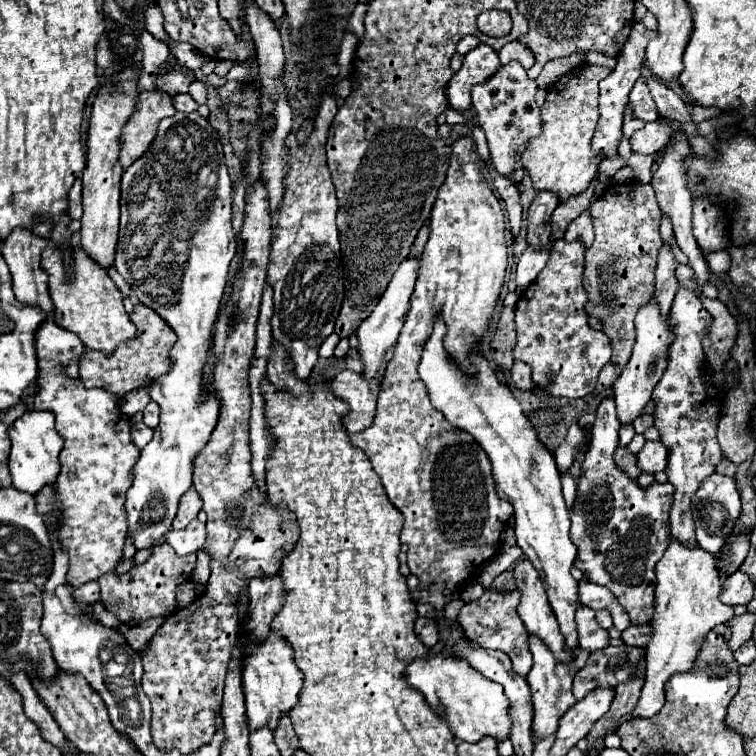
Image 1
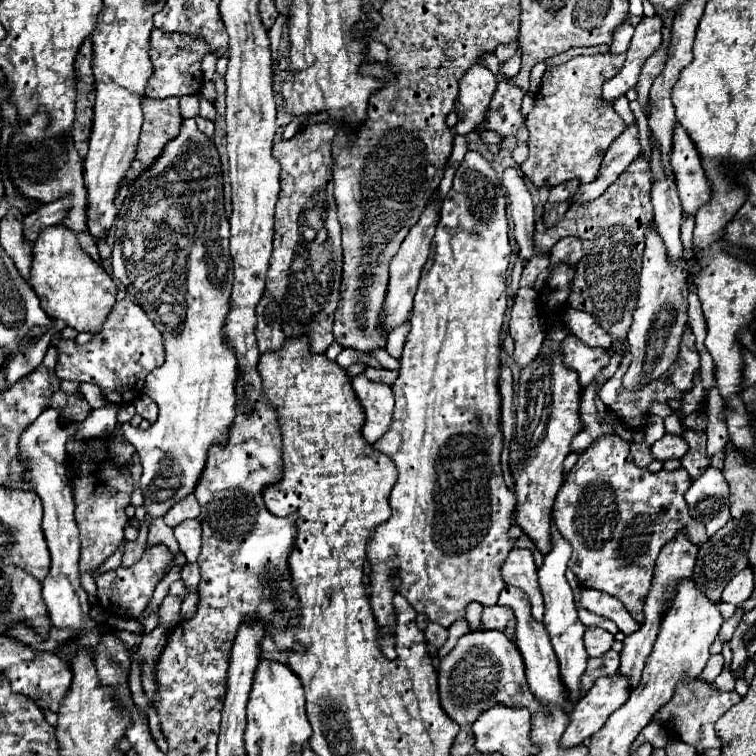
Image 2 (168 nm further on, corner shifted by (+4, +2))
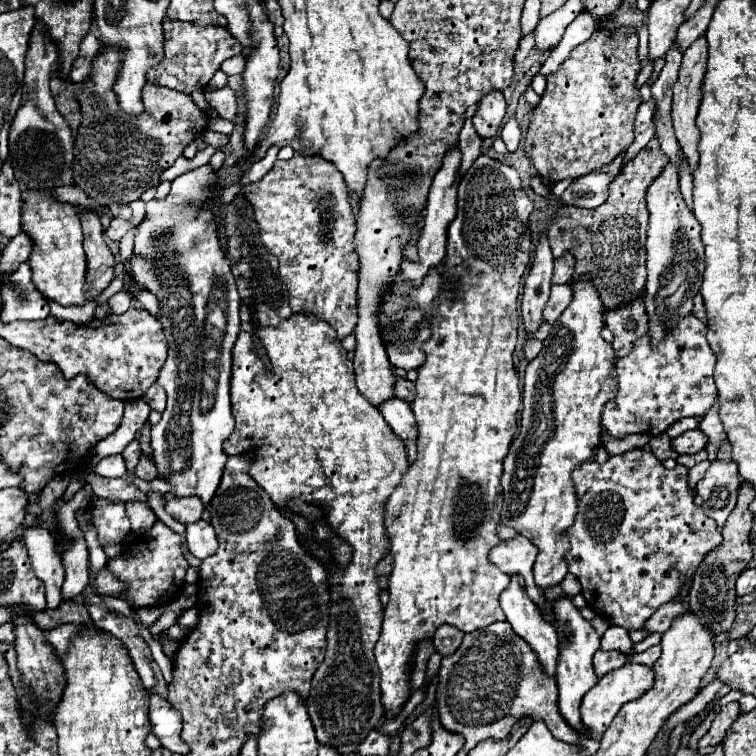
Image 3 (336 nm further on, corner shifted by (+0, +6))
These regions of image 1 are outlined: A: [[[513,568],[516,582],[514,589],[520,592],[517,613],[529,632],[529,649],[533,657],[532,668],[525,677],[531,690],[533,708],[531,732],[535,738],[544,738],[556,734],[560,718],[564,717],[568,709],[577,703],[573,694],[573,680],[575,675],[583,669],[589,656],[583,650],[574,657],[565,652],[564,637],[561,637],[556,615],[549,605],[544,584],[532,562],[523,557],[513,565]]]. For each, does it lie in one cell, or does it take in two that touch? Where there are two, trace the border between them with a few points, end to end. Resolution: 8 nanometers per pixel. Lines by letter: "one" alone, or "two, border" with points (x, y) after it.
A: two, border (529, 634), (533, 632), (556, 657), (568, 664), (573, 662), (574, 657)

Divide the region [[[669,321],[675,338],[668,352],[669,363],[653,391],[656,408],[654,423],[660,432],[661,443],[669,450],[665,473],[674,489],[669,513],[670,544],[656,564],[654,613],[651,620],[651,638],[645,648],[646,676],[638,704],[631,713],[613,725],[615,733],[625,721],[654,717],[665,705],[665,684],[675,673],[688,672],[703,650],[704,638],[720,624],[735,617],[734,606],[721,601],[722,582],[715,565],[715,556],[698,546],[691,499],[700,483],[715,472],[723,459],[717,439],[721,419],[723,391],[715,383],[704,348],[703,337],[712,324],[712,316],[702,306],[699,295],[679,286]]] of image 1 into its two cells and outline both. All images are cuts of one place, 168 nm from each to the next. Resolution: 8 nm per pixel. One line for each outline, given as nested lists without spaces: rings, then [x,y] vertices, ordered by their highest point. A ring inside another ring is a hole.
[[[679,286],[669,321],[673,324],[675,338],[668,352],[669,363],[653,391],[656,408],[654,423],[660,432],[661,443],[669,450],[665,473],[667,482],[674,489],[669,513],[669,533],[671,540],[678,541],[687,548],[696,548],[698,541],[691,510],[691,499],[699,489],[700,483],[715,472],[723,459],[717,439],[718,422],[721,419],[723,391],[715,383],[714,371],[710,367],[704,348],[703,337],[712,324],[712,316],[702,306],[699,295]]]
[[[670,540],[664,556],[655,567],[656,588],[651,638],[645,648],[646,676],[638,704],[631,713],[613,725],[615,733],[625,721],[654,717],[665,705],[665,684],[675,673],[688,672],[703,650],[704,638],[720,624],[735,617],[734,606],[721,601],[722,582],[715,565],[715,556],[696,546],[687,548]]]

